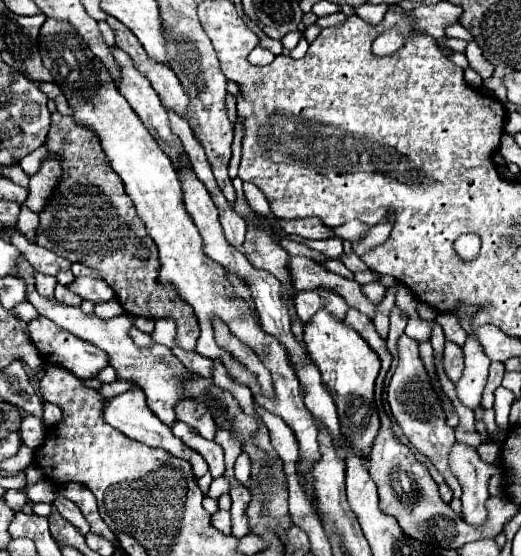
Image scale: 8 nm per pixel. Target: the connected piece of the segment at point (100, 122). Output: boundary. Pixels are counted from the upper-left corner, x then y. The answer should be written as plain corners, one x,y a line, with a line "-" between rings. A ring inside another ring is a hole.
47,19
43,23
43,27
39,31
39,53
41,53
43,65
51,71
53,81
61,87
63,95
67,97
67,103
73,109
75,121
79,121
85,127
91,127
99,135
113,171
123,179
125,193
131,197
139,219
147,227
147,235
155,241
155,245
159,249
161,283
171,283
179,291
183,301
187,301
195,309
195,315
197,315
199,327
201,327
201,337
197,341
195,351
201,353
203,357
219,359
221,363
225,363
229,373
239,383
245,383
251,387
253,397
261,407
279,415
295,431
295,437
297,437
301,453
303,453
301,473
303,473
305,489
307,489
307,495
315,499
309,473
311,473
313,463
319,459
319,443
317,443
319,429
315,425
313,415
309,415
309,411
299,395
301,385
299,385
295,371
291,369
287,349
275,337
261,331
255,317
249,313
247,303
233,295
233,287
229,287
225,269
221,265
209,261
209,257
203,253
201,235
185,211
181,183
179,183
177,171
173,169
171,159
159,149
157,141
151,137
151,133
141,123
137,113
117,91
117,87
111,79
111,73
89,51
89,47
83,43
83,39
79,37
79,33
73,29
73,25
69,21
-
213,317
219,317
221,321
225,321
235,337
239,337
243,343
247,343
251,349
255,349
259,353
261,361
271,371
273,387
277,393
275,399
263,397
257,387
257,377
253,377
253,373
249,373
247,367
235,363
235,359
227,351
217,347
215,337
213,337
213,327
211,327

